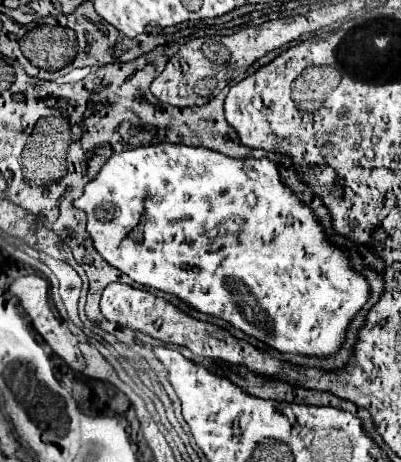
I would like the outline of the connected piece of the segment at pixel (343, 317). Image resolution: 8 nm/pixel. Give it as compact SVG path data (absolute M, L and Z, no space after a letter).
M171 143L137 147L137 149L129 149L129 151L113 155L97 173L97 177L87 183L83 197L75 201L75 207L87 213L87 231L95 243L95 249L107 263L127 273L133 281L145 287L173 293L179 299L183 299L187 305L195 307L197 311L229 321L233 327L245 331L251 337L257 337L259 341L275 347L281 353L319 355L319 357L335 353L345 337L345 329L349 321L365 305L367 295L369 295L369 283L361 275L351 271L349 261L339 249L335 249L331 243L325 241L323 229L315 221L309 207L301 205L299 199L293 195L293 191L279 181L277 165L269 159L231 159L231 157L219 155L217 151L207 151L205 147L185 147L185 145L171 145Z

